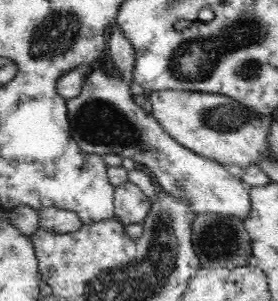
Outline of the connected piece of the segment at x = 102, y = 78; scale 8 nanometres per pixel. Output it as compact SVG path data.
M116 22L112 23L109 30L106 47L109 47L113 64L122 76L113 77L102 70L89 70L80 98L67 102L70 133L80 149L103 159L115 153L124 159L133 159L139 167L146 167L163 192L189 202L192 221L200 213L220 213L225 217L237 217L245 221L252 206L246 183L229 174L222 164L179 145L161 128L151 112L147 113L138 107L130 90L135 63L133 44L123 35L121 26Z

